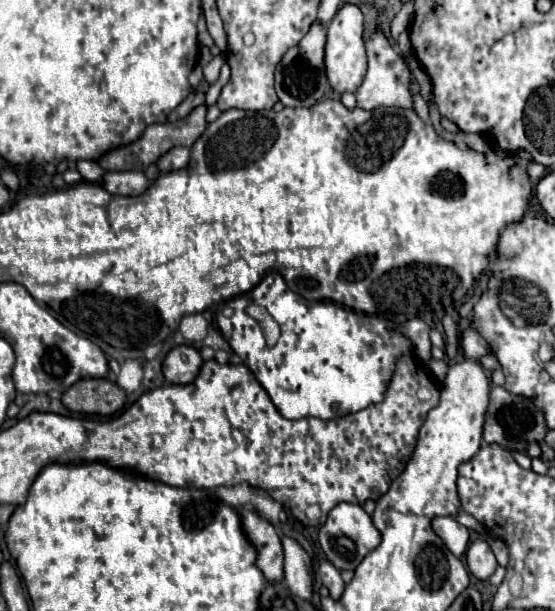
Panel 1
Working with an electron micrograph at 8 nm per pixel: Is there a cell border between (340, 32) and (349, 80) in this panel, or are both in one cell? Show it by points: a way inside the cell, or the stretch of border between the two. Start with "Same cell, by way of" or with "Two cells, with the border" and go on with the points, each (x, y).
Same cell, by way of (356, 45), (347, 79)

